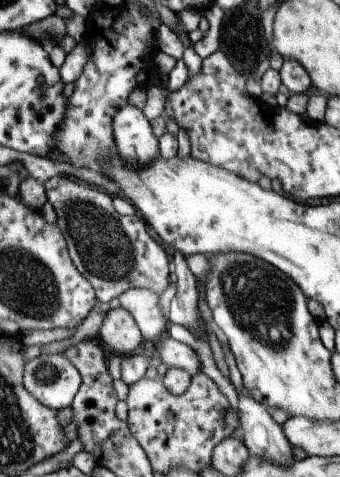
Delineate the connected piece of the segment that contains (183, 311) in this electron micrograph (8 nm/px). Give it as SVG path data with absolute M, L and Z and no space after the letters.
M179 251L172 253L174 263L175 294L169 302L168 323L185 327L192 335L204 332L204 327L199 325L200 316L197 310L197 288L195 277L189 270L184 257Z

